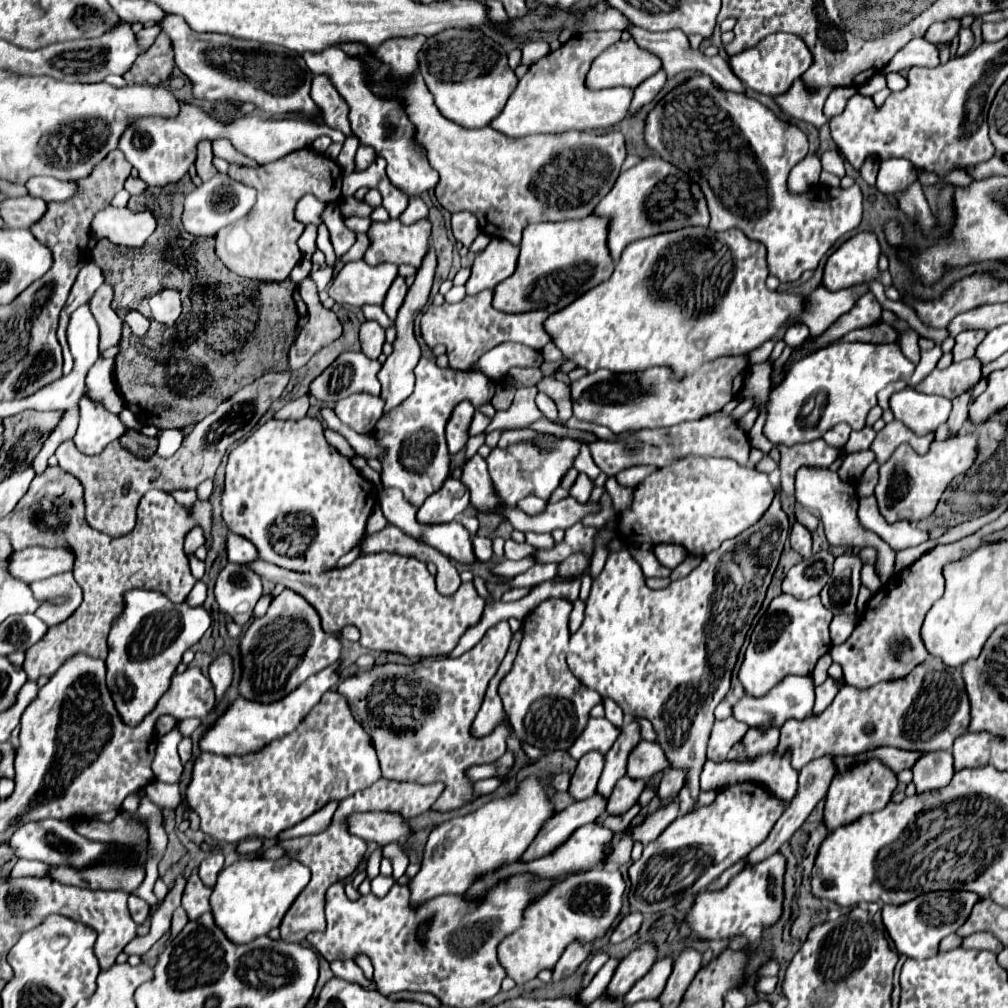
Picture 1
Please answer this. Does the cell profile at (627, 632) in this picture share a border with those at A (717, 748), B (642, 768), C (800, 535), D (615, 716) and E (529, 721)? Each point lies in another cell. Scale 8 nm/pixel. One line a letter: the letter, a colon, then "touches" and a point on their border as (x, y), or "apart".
A: touches (708, 739)
B: touches (663, 750)
C: touches (787, 534)
D: touches (617, 704)
E: touches (574, 674)

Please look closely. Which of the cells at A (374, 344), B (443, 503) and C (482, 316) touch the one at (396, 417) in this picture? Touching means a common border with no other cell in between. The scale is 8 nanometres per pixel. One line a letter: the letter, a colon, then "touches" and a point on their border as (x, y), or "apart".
A: apart
B: touches (434, 492)
C: touches (464, 370)

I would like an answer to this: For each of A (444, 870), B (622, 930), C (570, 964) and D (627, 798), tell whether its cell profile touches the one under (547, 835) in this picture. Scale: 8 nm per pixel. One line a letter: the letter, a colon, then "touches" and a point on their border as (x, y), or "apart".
A: touches (536, 836)
B: apart
C: apart
D: touches (605, 806)

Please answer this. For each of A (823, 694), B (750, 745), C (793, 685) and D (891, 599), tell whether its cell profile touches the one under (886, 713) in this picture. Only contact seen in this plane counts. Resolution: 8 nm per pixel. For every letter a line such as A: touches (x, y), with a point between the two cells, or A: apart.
A: touches (829, 703)
B: touches (778, 742)
C: touches (795, 719)
D: touches (886, 681)

